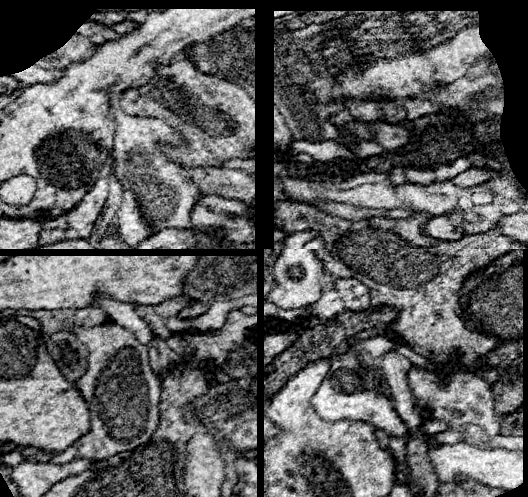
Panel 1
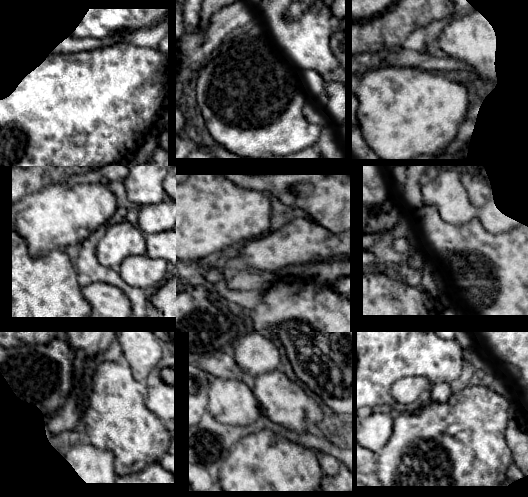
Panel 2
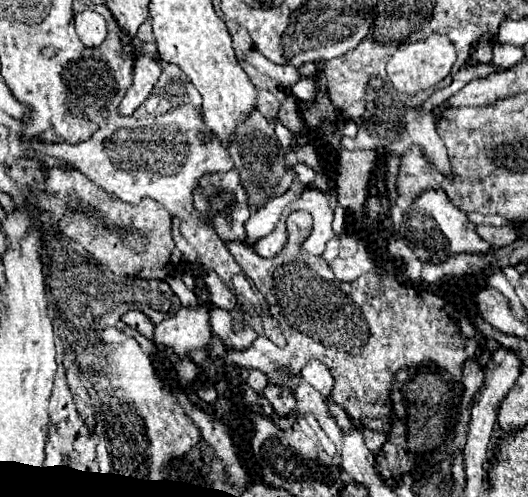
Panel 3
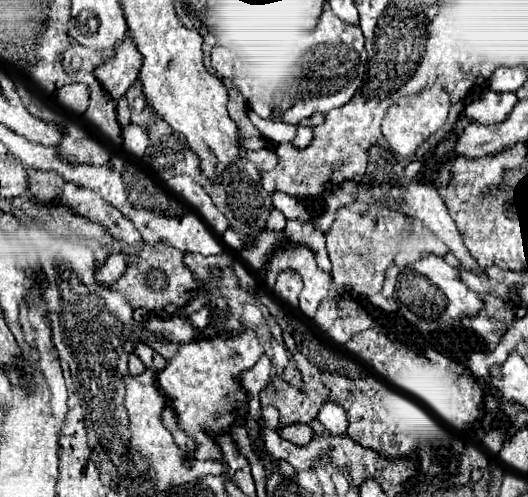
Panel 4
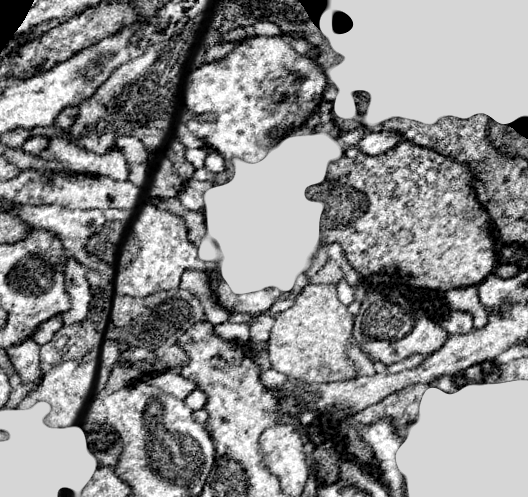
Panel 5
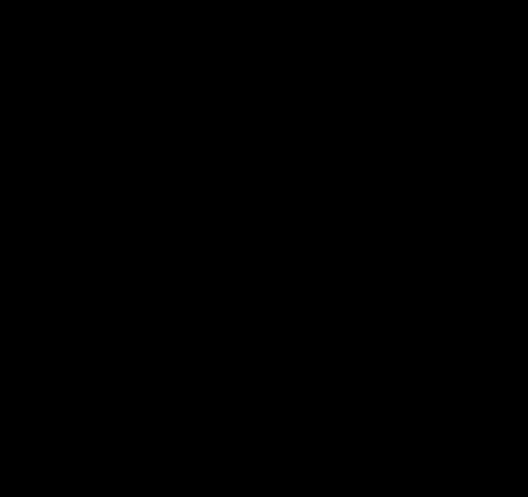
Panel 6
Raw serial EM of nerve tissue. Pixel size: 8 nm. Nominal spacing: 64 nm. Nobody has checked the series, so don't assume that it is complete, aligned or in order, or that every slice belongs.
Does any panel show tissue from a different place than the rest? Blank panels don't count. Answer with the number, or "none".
2

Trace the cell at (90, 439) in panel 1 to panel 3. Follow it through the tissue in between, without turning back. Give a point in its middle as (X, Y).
(317, 23)

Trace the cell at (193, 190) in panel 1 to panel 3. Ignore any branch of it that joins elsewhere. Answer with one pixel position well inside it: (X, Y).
(134, 158)

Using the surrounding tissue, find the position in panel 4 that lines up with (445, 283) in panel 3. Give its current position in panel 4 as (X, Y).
(439, 338)

